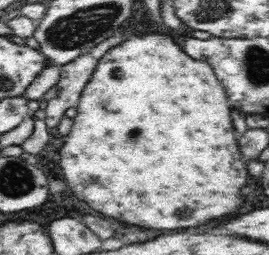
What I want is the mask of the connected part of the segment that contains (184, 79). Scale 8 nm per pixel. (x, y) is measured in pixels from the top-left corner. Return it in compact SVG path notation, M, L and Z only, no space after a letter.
M140 28L140 30L132 30L124 42L110 47L100 58L92 76L84 85L76 110L76 115L71 118L73 121L70 132L65 139L61 140L59 164L64 173L64 180L70 185L74 196L76 195L79 200L88 200L88 204L100 210L102 214L136 224L136 226L144 226L144 228L174 230L174 228L198 226L210 220L224 218L226 214L232 214L234 208L242 204L242 198L238 192L242 190L242 184L248 180L248 168L246 162L242 162L238 154L238 146L234 140L234 126L230 118L231 107L227 104L226 91L214 73L212 65L204 59L196 59L194 62L194 58L186 54L170 34L162 30L142 30Z

